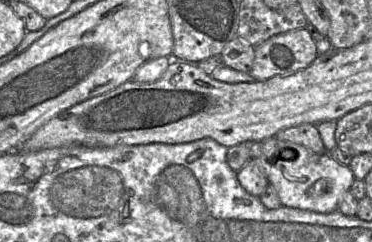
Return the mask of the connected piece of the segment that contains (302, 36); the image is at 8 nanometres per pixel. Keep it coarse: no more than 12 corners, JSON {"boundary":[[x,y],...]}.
{"boundary":[[311,27],[254,47],[256,81],[290,75],[317,57]]}

